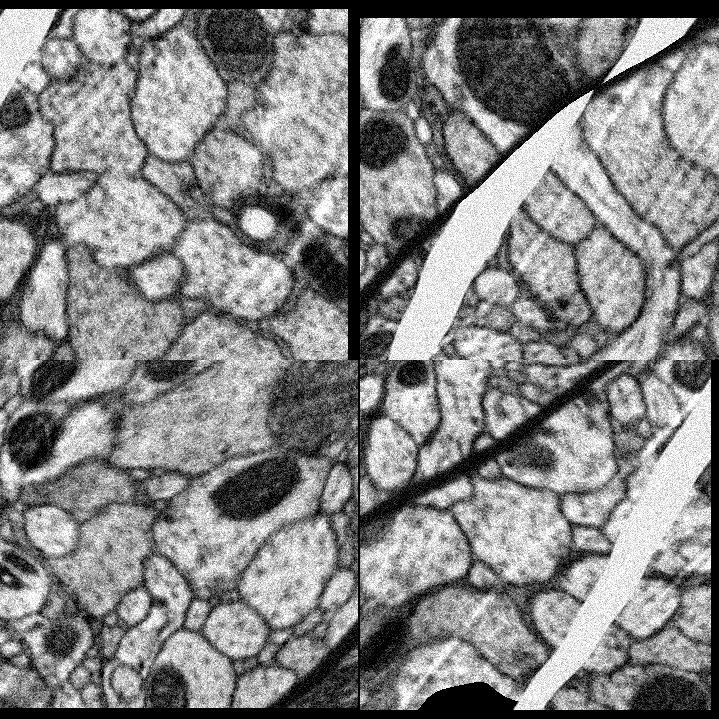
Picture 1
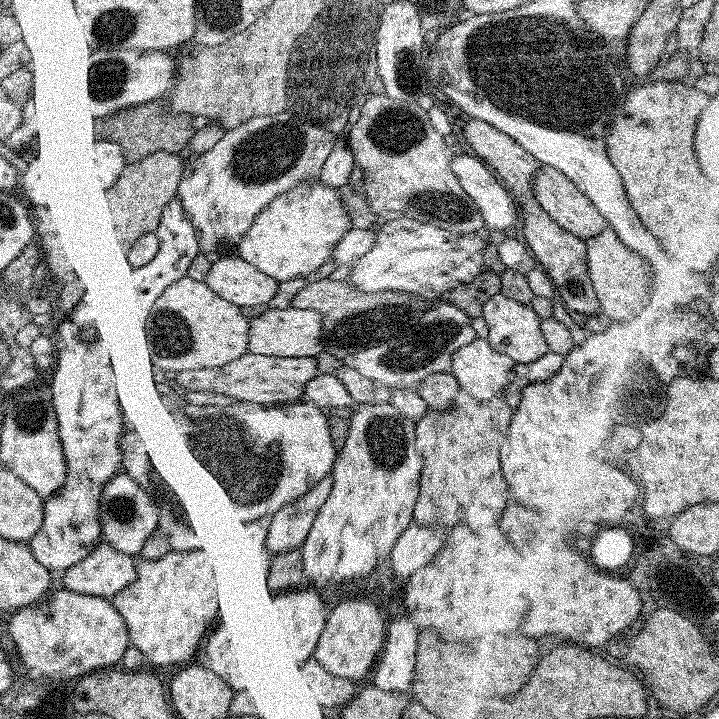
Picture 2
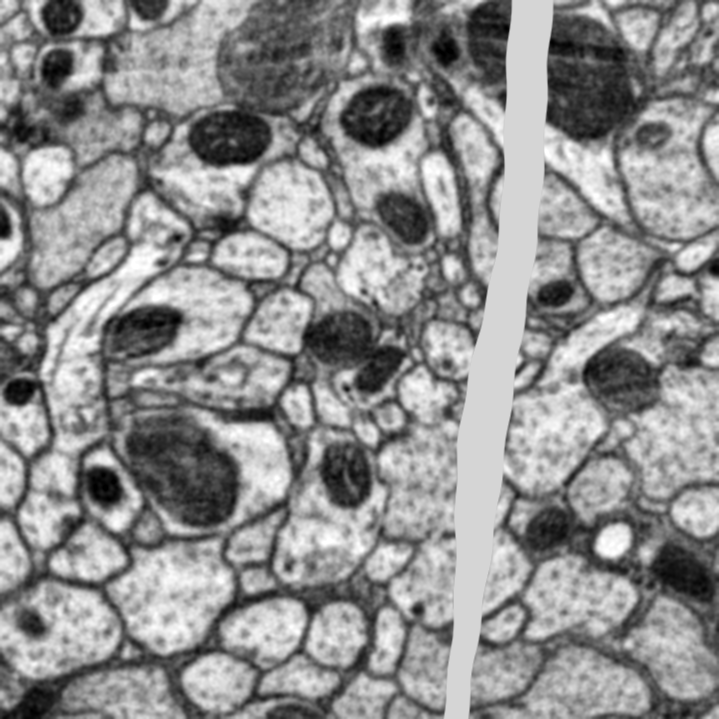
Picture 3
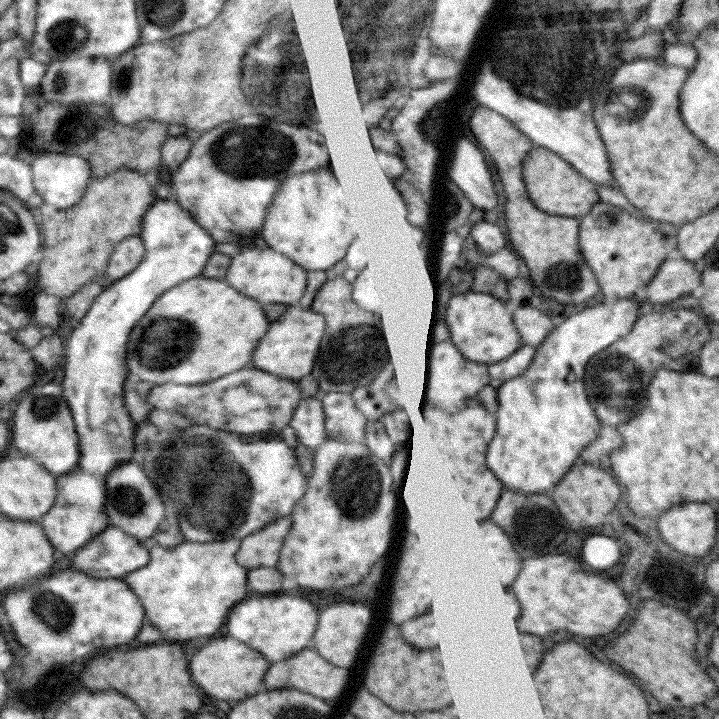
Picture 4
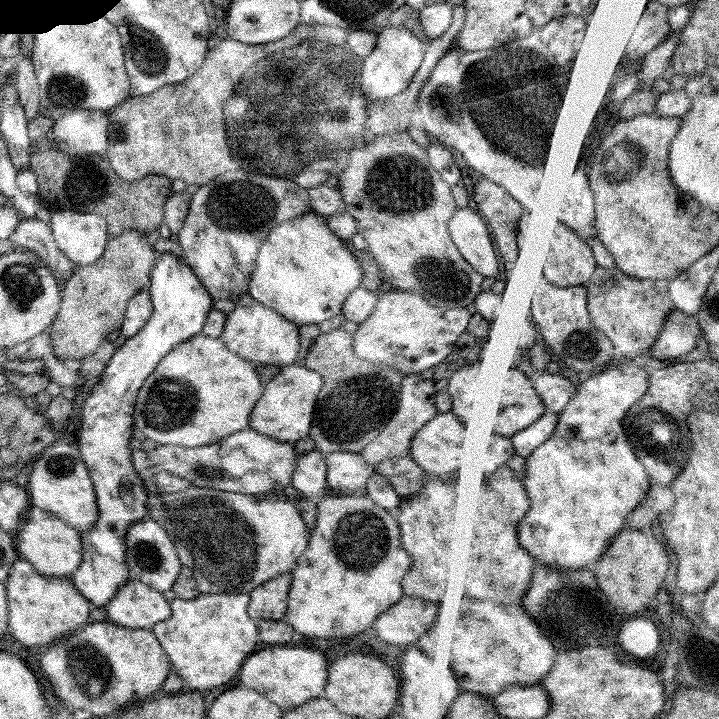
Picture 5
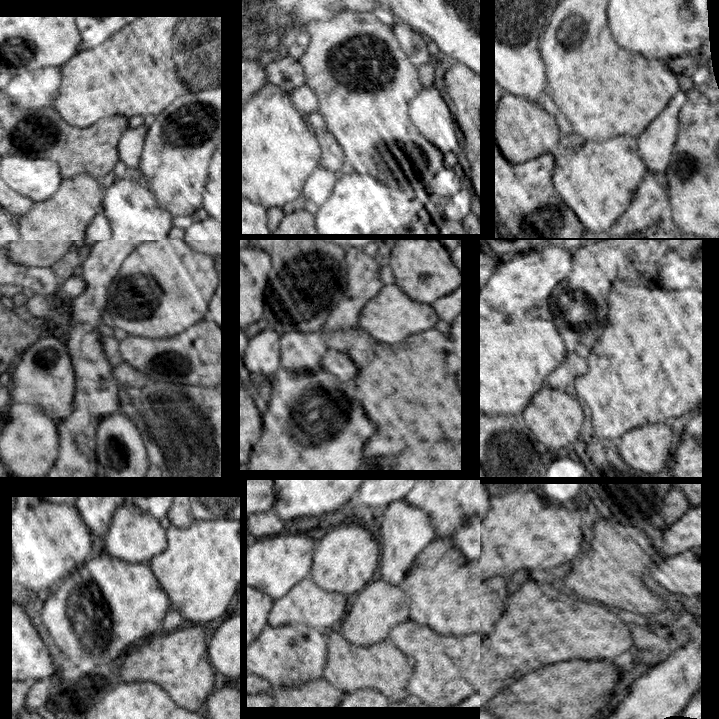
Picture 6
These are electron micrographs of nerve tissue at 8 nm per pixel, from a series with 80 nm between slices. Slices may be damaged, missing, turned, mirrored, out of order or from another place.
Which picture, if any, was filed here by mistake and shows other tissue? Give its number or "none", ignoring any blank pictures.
none

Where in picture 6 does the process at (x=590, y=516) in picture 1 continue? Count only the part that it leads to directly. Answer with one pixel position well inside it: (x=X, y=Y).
(x=256, y=493)

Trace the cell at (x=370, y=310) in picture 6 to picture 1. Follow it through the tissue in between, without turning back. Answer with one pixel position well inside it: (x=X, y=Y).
(x=106, y=37)

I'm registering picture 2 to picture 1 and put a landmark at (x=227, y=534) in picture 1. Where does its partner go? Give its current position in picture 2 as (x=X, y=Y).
(x=235, y=194)

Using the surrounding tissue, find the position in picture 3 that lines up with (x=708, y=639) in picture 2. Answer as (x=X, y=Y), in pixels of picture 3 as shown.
(x=715, y=634)

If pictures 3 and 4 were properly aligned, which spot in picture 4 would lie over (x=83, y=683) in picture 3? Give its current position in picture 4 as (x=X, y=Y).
(x=106, y=665)

